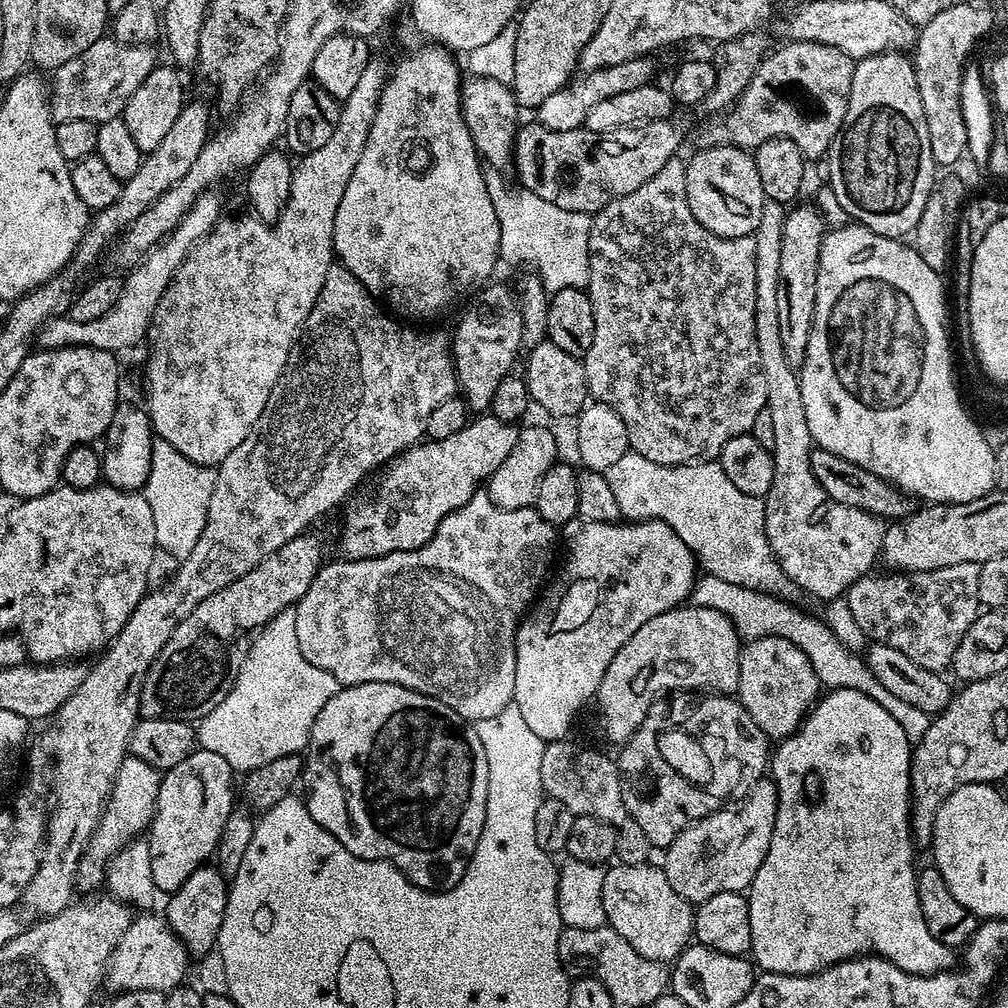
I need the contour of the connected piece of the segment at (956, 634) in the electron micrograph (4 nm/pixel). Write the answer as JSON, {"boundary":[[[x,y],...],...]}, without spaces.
{"boundary":[[[958,562],[933,572],[888,575],[892,576],[881,578],[876,596],[847,597],[854,622],[858,622],[869,641],[894,646],[894,650],[902,650],[910,662],[931,672],[943,673],[981,611],[980,564]]]}

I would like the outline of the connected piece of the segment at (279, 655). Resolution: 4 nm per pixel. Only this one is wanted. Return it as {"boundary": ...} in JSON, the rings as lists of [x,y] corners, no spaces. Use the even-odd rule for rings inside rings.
{"boundary":[[[285,610],[265,625],[244,659],[234,690],[202,720],[206,731],[241,740],[260,762],[299,753],[304,739],[313,735],[316,717],[338,691],[335,678],[304,657],[294,613]]]}

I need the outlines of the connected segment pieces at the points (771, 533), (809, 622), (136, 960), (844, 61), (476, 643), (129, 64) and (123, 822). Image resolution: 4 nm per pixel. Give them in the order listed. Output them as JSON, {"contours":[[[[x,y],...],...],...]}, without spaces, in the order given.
{"contours":[[[[773,202],[765,203],[762,218],[754,233],[754,259],[756,261],[756,341],[760,354],[760,364],[766,374],[768,387],[768,407],[766,420],[772,423],[772,444],[770,451],[774,462],[774,482],[763,497],[764,531],[768,536],[770,549],[780,569],[796,583],[801,593],[809,592],[823,602],[831,602],[843,597],[855,580],[860,580],[872,568],[872,563],[880,560],[880,547],[884,541],[885,521],[857,508],[851,508],[830,499],[824,487],[816,480],[812,469],[812,435],[806,426],[806,406],[802,406],[802,390],[797,369],[789,364],[780,338],[778,322],[778,282],[780,281],[780,259],[784,241],[785,209]]],[[[711,575],[710,596],[723,616],[727,616],[735,626],[737,633],[748,640],[757,640],[759,636],[781,636],[790,642],[794,642],[810,658],[814,666],[816,676],[820,679],[821,685],[825,689],[835,690],[838,688],[849,688],[855,692],[869,696],[902,730],[908,733],[909,737],[918,738],[926,734],[930,723],[929,713],[918,710],[918,706],[910,706],[910,702],[902,702],[895,694],[890,694],[878,678],[868,668],[863,659],[860,660],[851,649],[847,649],[840,640],[829,630],[827,623],[823,619],[815,620],[812,616],[807,616],[800,608],[795,608],[795,603],[782,600],[779,596],[770,596],[767,592],[756,592],[753,588],[743,588],[737,584],[726,582],[722,578]]],[[[140,914],[133,919],[108,961],[107,987],[119,994],[130,990],[172,990],[188,972],[190,952],[184,941],[172,931],[167,919],[156,914]]],[[[788,42],[785,48],[769,55],[763,61],[763,71],[772,75],[776,88],[801,88],[816,103],[813,112],[804,110],[804,118],[814,118],[816,128],[820,128],[820,149],[829,151],[832,139],[841,135],[848,119],[848,96],[852,93],[852,79],[857,61],[842,50],[829,44]]],[[[477,490],[470,502],[441,522],[429,544],[409,552],[329,563],[322,572],[324,593],[316,608],[320,632],[342,655],[352,655],[364,664],[389,656],[424,676],[432,676],[441,688],[439,699],[465,721],[488,720],[513,703],[516,619],[533,603],[532,595],[548,568],[548,551],[555,540],[557,543],[557,529],[547,524],[535,507],[502,508],[487,491]]],[[[101,38],[90,46],[90,50],[82,50],[78,58],[70,58],[70,62],[58,66],[51,73],[50,115],[53,121],[92,120],[99,126],[107,120],[117,119],[134,90],[138,90],[158,66],[156,50],[152,46],[122,44],[115,38]]],[[[128,756],[119,768],[113,790],[100,821],[86,845],[86,851],[78,865],[78,888],[88,892],[106,880],[106,862],[112,860],[114,854],[124,850],[135,841],[149,824],[155,821],[160,799],[160,791],[164,785],[163,771],[149,760],[137,756]]]]}

